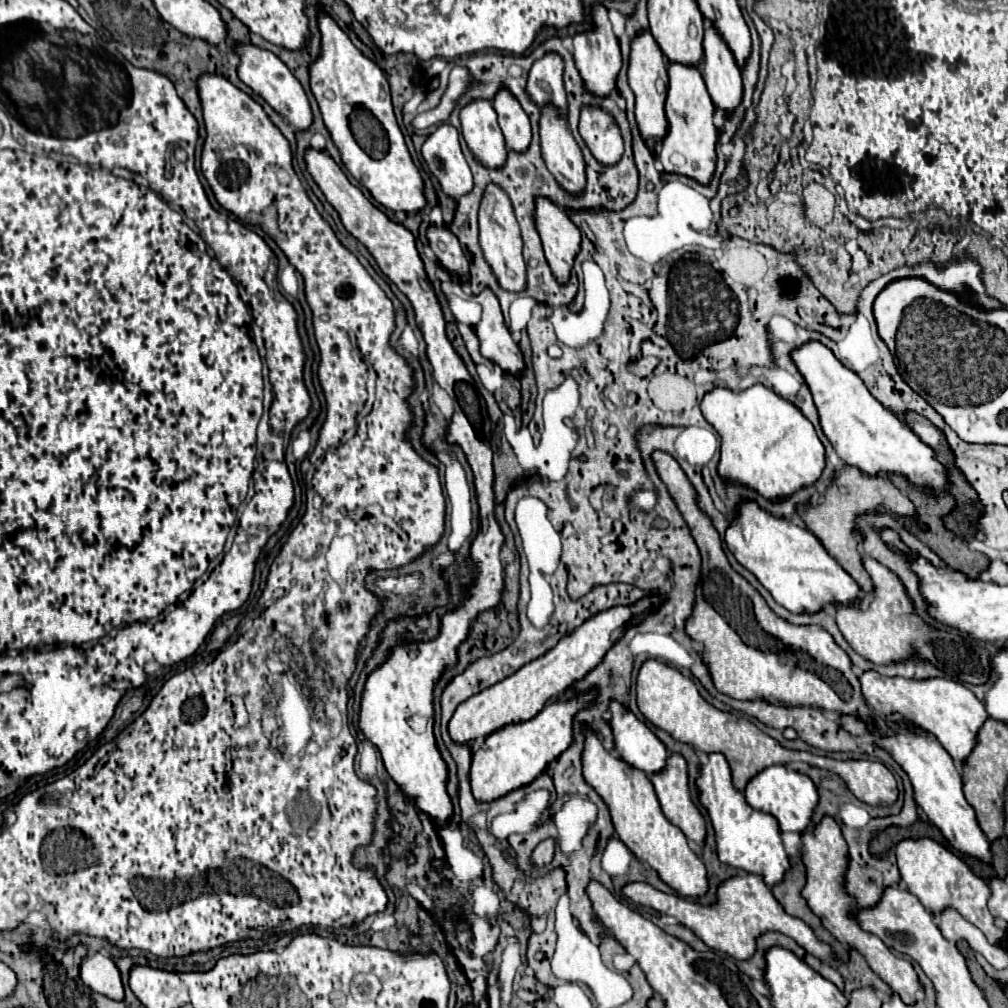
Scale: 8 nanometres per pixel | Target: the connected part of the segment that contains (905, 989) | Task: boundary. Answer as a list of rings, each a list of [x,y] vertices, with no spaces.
[[[824,816],[820,820],[820,824],[816,824],[812,830],[804,830],[800,834],[802,840],[802,848],[800,848],[800,856],[802,862],[806,866],[806,874],[808,874],[808,882],[802,890],[804,900],[808,902],[810,910],[822,920],[822,926],[842,944],[848,944],[850,948],[858,950],[868,966],[904,1000],[904,1002],[914,1002],[916,1000],[916,990],[920,990],[920,982],[918,976],[912,968],[912,964],[908,960],[900,960],[896,958],[888,946],[884,946],[884,942],[880,942],[880,938],[876,938],[870,932],[864,932],[856,920],[848,918],[848,912],[852,912],[856,908],[856,902],[852,898],[848,898],[842,890],[842,882],[844,882],[844,854],[848,854],[846,850],[846,842],[842,838],[840,832],[840,824],[830,818]]]

